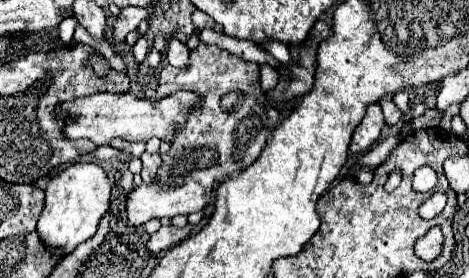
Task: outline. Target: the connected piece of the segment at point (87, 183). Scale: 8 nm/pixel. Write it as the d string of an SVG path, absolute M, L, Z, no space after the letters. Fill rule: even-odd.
M76 162L62 170L48 182L46 188L46 204L38 218L36 232L40 242L48 246L52 254L70 254L78 244L92 238L98 230L102 216L108 212L110 206L110 184L106 172L92 162ZM62 250L62 252L54 252Z

